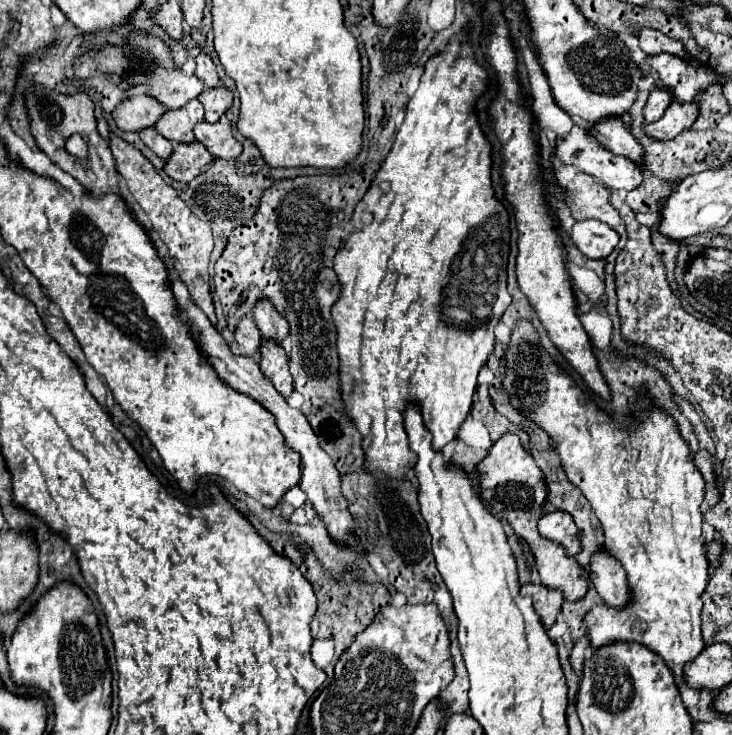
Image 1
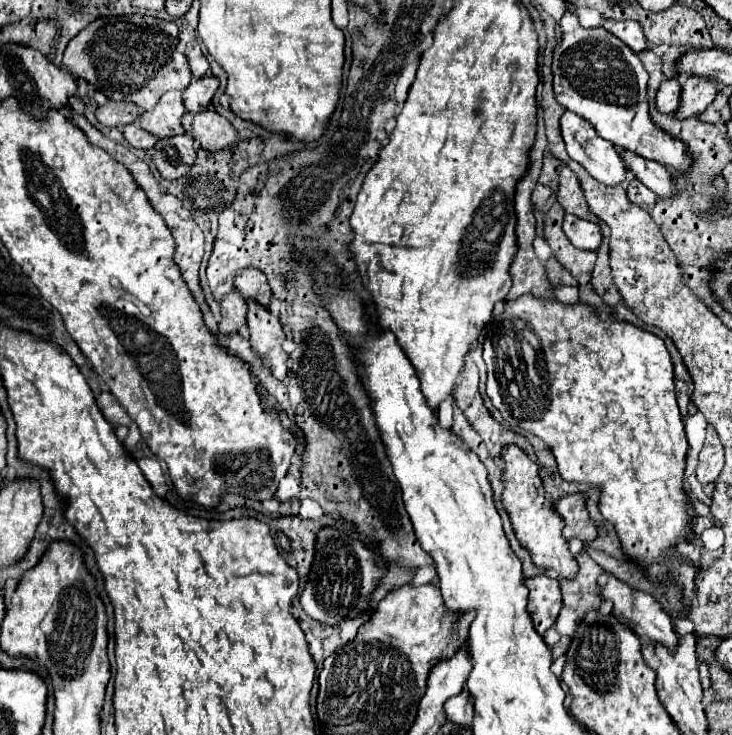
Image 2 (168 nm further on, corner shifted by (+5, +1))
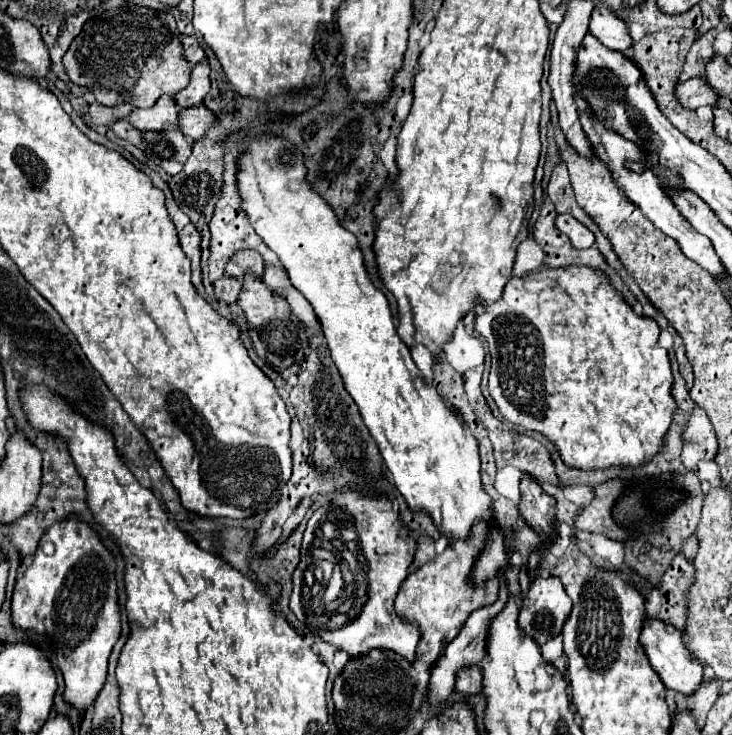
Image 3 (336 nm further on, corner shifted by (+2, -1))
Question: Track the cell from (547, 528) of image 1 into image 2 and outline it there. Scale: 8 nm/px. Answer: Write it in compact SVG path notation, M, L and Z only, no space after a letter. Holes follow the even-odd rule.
M571 494L563 496L555 504L557 512L565 520L563 536L569 538L579 538L581 542L593 542L597 538L597 524L591 520L587 512L587 496L585 494Z

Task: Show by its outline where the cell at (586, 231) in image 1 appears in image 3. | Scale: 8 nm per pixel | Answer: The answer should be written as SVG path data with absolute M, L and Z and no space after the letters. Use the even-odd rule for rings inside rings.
M558 214L556 226L570 238L574 248L590 248L596 242L594 234L586 226L582 226L576 218L570 218L570 214Z

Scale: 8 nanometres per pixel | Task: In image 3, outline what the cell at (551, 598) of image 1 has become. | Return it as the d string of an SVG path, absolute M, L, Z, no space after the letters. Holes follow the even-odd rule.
M534 576L520 608L518 626L542 646L562 632L570 610L572 600L558 578Z

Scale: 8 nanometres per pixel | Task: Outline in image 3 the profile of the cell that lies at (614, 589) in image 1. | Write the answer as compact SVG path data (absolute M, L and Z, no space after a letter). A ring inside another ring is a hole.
M646 616L644 628L640 634L640 644L646 652L652 668L658 672L658 676L666 688L672 688L682 694L692 694L698 688L698 684L702 682L702 664L690 654L690 650L686 650L684 642L682 642L682 632L680 630L668 632L666 628L668 628L668 624L664 620Z

